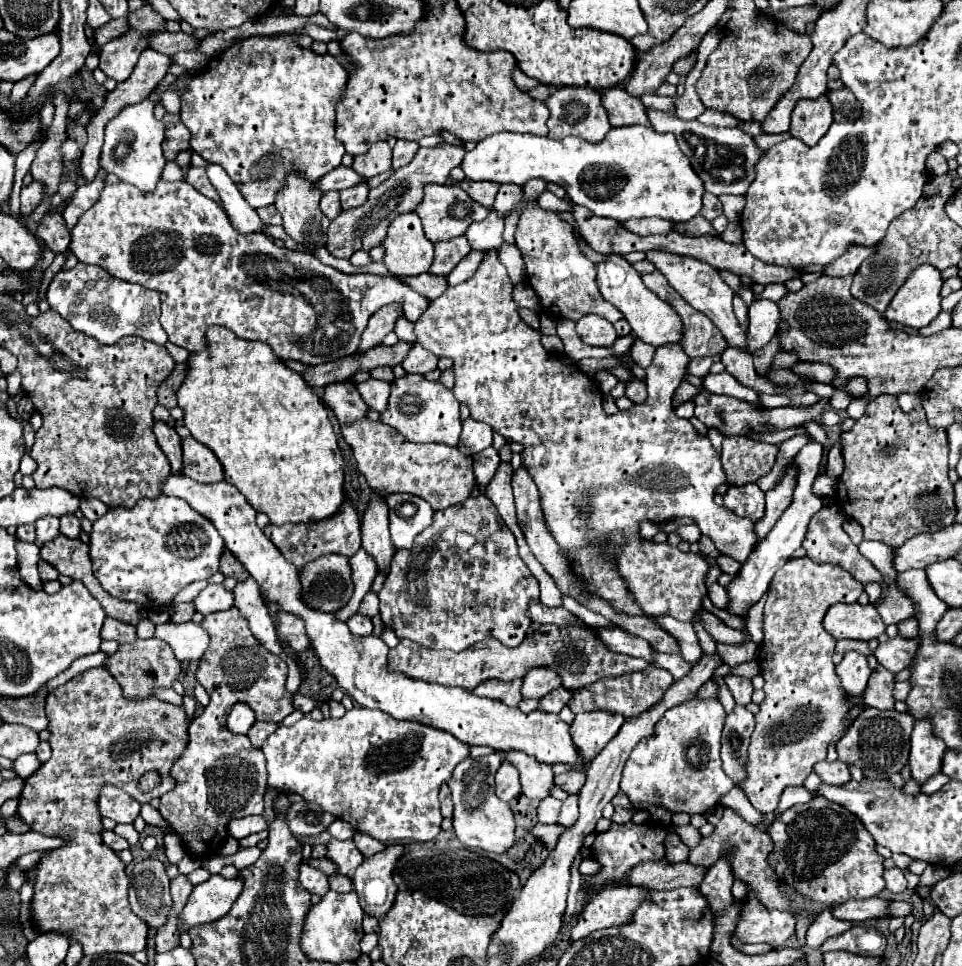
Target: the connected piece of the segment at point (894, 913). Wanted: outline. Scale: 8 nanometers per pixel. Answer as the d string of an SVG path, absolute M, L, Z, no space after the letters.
M891 901L887 917L907 917L911 913L911 905L905 901Z

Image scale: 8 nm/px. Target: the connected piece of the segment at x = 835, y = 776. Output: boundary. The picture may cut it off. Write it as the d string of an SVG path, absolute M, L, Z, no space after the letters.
M819 761L815 767L815 773L821 777L823 783L829 783L829 785L843 785L851 779L851 773L849 773L849 767L843 763L843 761Z

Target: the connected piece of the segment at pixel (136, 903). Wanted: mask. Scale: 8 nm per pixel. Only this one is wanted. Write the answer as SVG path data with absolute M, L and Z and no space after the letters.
M143 859L133 865L129 905L131 911L155 931L163 927L173 901L169 895L169 877L159 859Z

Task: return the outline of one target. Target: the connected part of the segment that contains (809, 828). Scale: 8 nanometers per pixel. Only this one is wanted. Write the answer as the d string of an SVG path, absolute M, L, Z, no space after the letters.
M813 797L805 805L787 809L771 825L769 835L775 843L769 863L785 879L785 885L791 885L797 893L813 901L839 905L849 899L875 897L885 889L883 857L875 851L873 837L841 805Z

